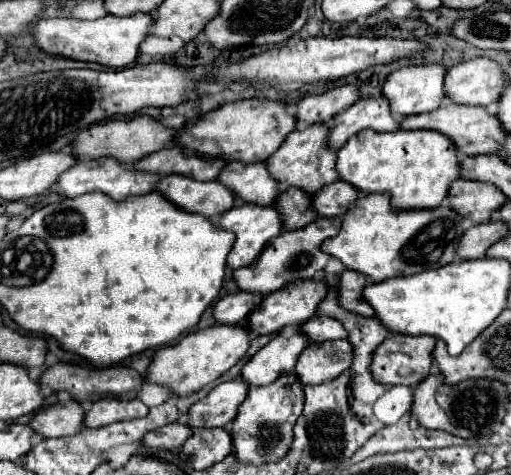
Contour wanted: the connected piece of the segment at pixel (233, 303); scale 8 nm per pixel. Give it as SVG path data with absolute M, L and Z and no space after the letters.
M238 291L222 297L214 307L214 317L226 325L236 325L244 321L260 303L264 295L262 293L248 293Z

